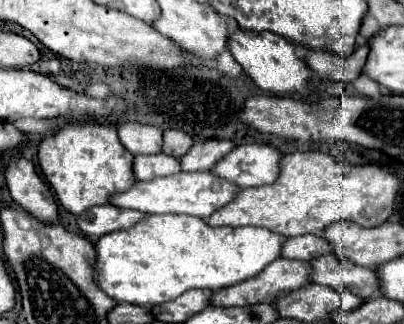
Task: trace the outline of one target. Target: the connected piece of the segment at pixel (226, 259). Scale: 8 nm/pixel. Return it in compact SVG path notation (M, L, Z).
M146 215L126 231L114 231L96 243L96 283L116 303L162 305L188 289L226 289L256 277L282 255L286 237L262 227L210 227L190 215Z

